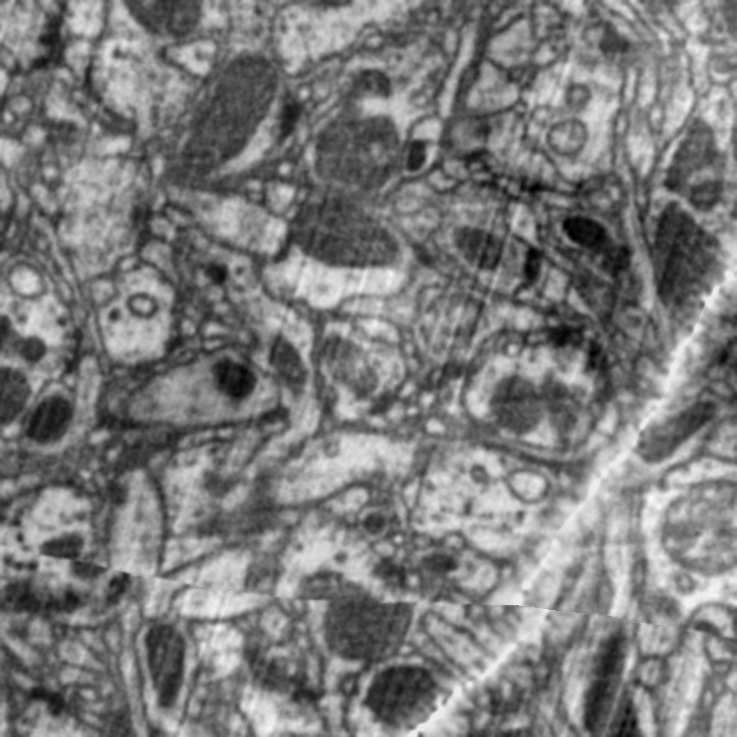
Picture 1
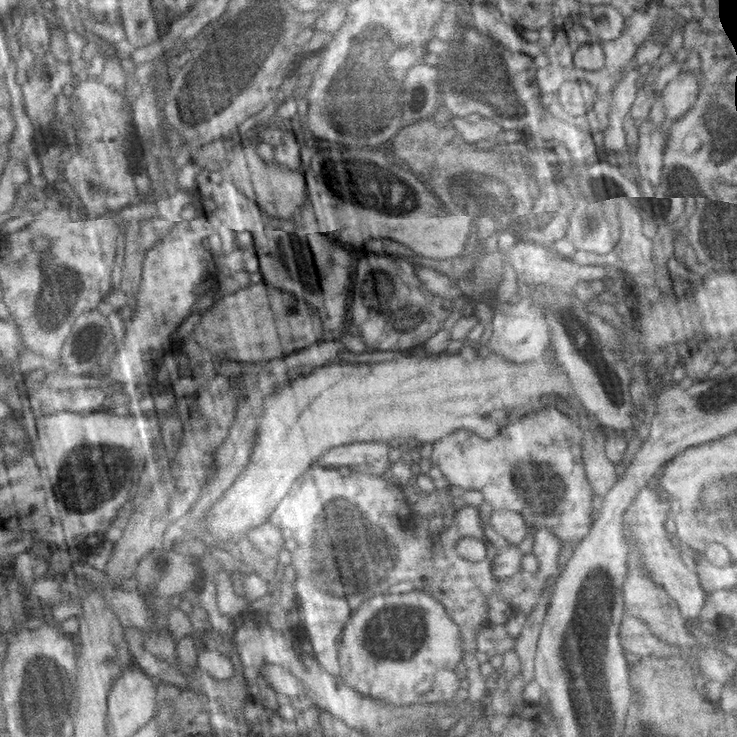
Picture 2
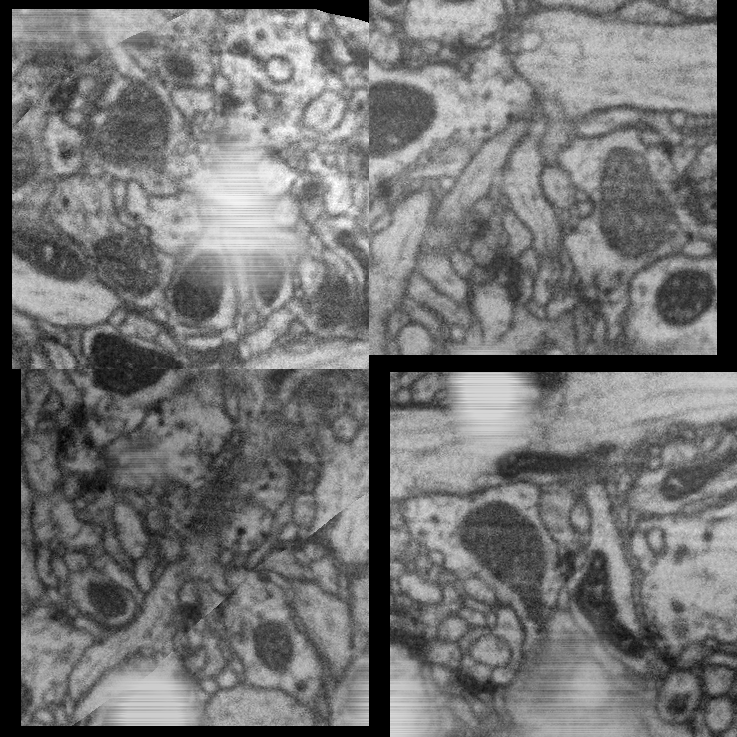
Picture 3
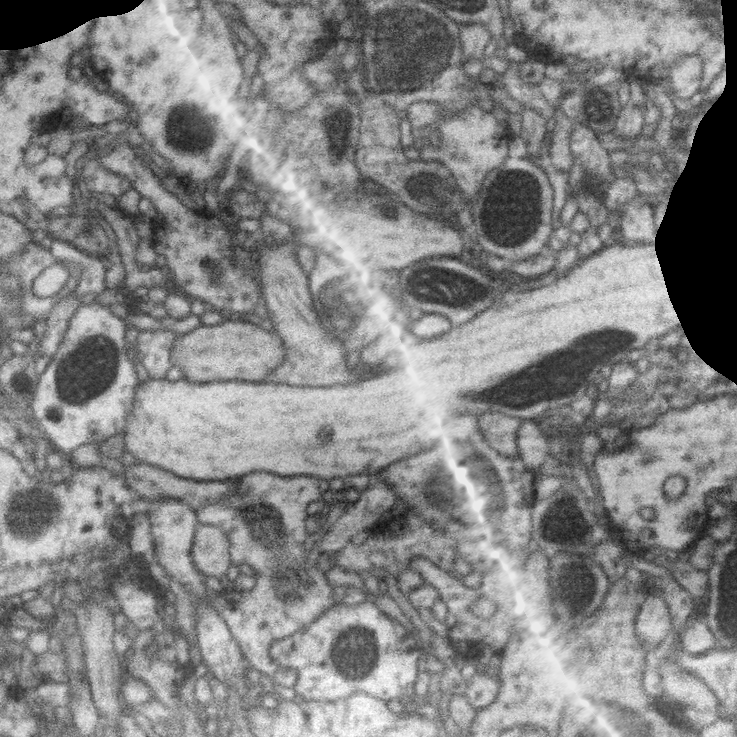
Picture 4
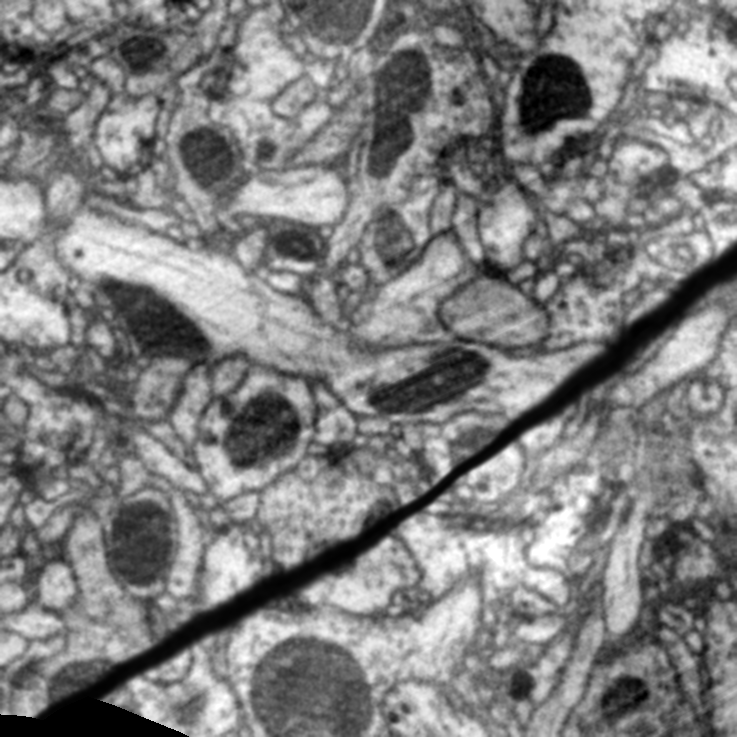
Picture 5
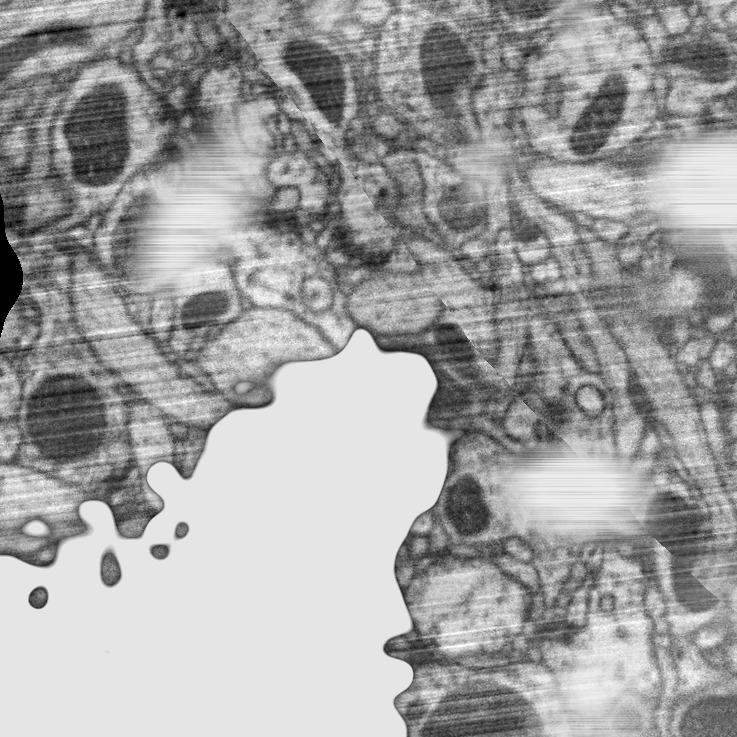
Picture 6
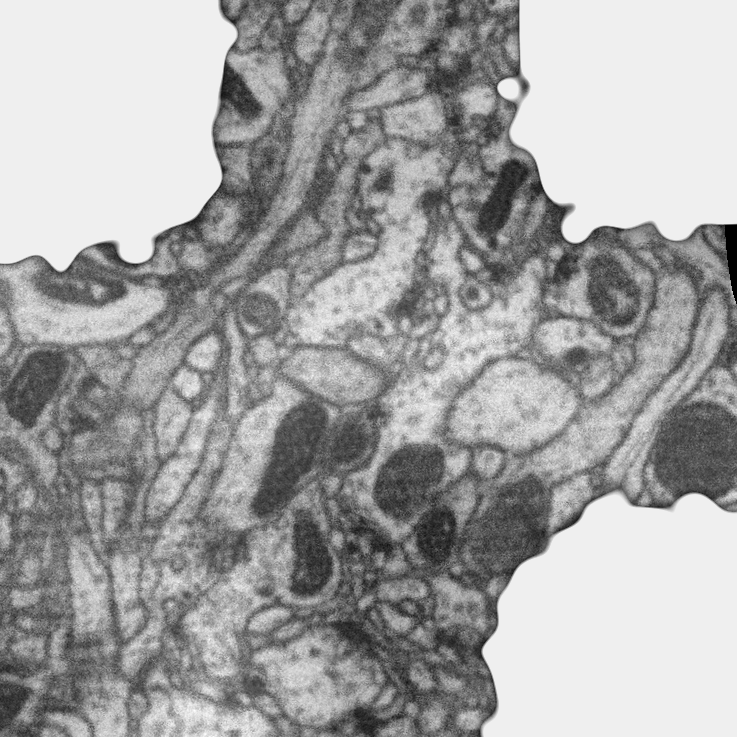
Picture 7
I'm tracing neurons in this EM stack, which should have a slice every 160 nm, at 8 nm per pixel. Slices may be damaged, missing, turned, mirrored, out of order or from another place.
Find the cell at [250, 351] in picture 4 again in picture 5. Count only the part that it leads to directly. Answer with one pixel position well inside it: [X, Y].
[492, 312]

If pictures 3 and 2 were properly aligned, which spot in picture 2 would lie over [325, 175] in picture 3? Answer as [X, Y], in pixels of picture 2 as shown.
[666, 95]

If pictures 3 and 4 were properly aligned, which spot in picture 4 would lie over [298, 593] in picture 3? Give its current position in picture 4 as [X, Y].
[237, 224]

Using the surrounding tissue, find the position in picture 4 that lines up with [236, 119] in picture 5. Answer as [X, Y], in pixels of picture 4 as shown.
[492, 164]

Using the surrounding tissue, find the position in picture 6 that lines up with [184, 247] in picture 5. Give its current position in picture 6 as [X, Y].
[653, 251]

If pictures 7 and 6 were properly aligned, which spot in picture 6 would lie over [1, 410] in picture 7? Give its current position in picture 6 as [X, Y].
[731, 279]

